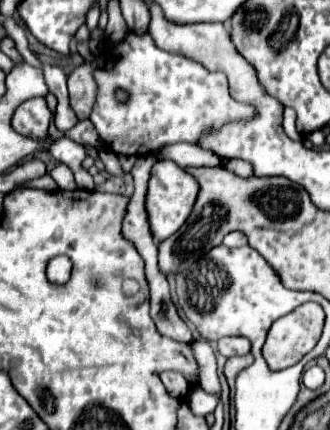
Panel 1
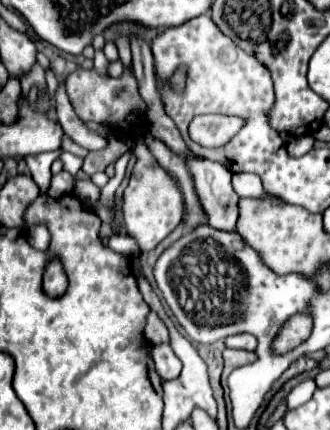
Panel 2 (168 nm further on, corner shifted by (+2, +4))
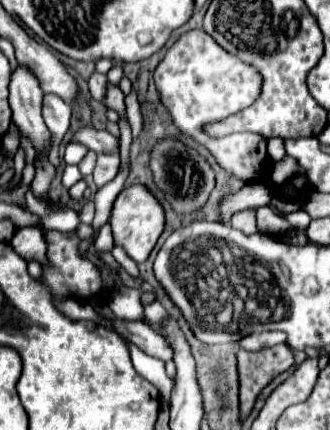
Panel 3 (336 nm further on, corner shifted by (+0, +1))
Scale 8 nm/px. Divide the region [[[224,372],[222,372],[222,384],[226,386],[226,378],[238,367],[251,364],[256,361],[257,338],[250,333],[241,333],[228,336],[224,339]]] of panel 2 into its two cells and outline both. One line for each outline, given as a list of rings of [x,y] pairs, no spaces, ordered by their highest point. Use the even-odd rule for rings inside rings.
[[[241,333],[226,337],[224,343],[228,348],[255,351],[257,350],[258,341],[253,334]]]
[[[225,348],[224,351],[224,372],[222,372],[222,384],[226,386],[226,378],[238,367],[251,364],[256,361],[257,354],[255,351],[242,349]]]

